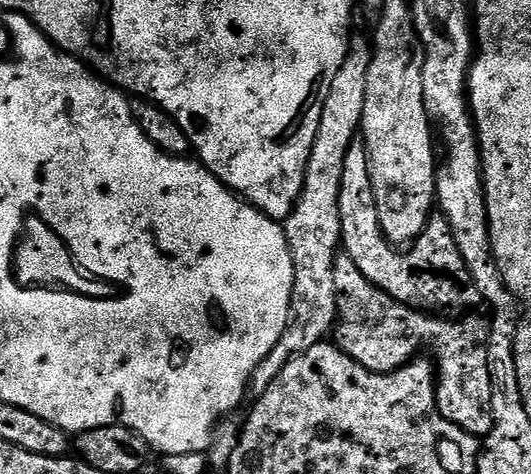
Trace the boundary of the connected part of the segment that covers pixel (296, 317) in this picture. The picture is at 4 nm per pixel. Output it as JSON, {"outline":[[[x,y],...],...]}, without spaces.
{"outline":[[[354,34],[349,40],[349,52],[345,54],[339,73],[335,73],[335,81],[331,81],[331,89],[327,93],[327,101],[323,105],[323,117],[319,117],[319,133],[315,133],[315,145],[311,149],[311,157],[305,170],[305,184],[301,196],[297,199],[293,212],[284,220],[287,245],[291,249],[293,262],[293,292],[291,293],[291,309],[287,329],[283,329],[283,337],[279,337],[279,345],[271,349],[271,353],[255,369],[251,380],[254,392],[265,391],[279,373],[283,373],[283,365],[322,342],[325,335],[334,330],[337,321],[337,294],[335,293],[335,261],[341,247],[341,226],[339,225],[339,189],[343,185],[343,161],[347,161],[347,151],[358,138],[363,121],[363,105],[367,102],[367,69],[371,65],[373,48],[370,40]]]}

